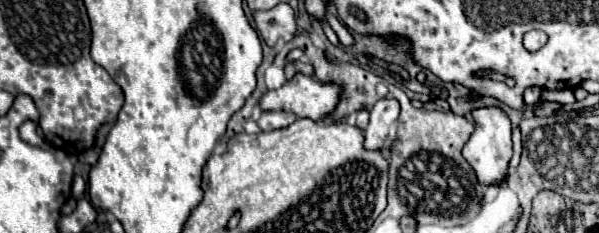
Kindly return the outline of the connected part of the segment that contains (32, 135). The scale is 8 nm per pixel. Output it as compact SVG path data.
M25 120L25 122L21 124L19 132L21 132L21 138L23 138L25 142L29 142L29 144L33 144L33 146L45 146L45 140L37 134L37 122Z

